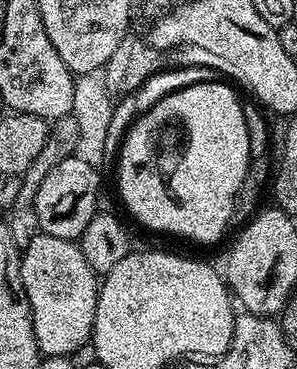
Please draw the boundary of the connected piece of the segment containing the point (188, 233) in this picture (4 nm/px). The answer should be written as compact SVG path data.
M202 82L181 88L177 92L167 94L151 110L147 110L129 128L129 133L121 142L117 163L117 188L121 191L121 200L125 208L145 228L153 232L166 232L169 236L182 236L185 240L194 240L197 244L213 244L228 228L231 228L233 218L233 203L237 197L239 186L249 169L249 135L247 134L247 122L243 118L243 100L237 97L237 92L229 84L222 82Z

